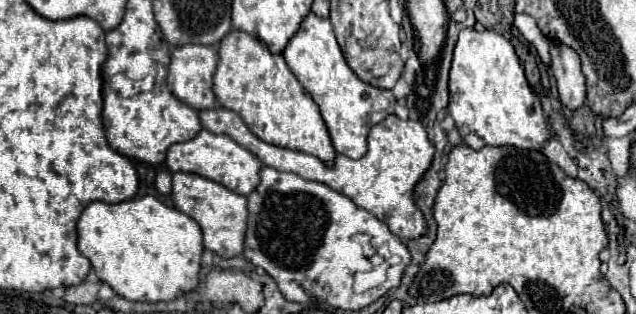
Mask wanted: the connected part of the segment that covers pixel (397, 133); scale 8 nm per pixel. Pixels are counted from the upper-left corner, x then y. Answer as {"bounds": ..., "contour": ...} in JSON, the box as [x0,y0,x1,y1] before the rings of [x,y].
{"bounds":[199,107,435,241],"contour":[[[217,107],[211,111],[199,111],[199,119],[205,129],[211,129],[213,133],[229,135],[235,143],[243,145],[247,151],[257,155],[263,165],[269,165],[279,171],[291,171],[309,181],[325,183],[331,189],[347,195],[357,207],[369,211],[379,221],[383,221],[391,229],[391,233],[397,235],[399,239],[407,241],[423,235],[425,221],[419,209],[415,209],[415,201],[411,201],[411,185],[415,185],[415,181],[419,181],[419,173],[423,173],[427,165],[431,165],[431,157],[435,155],[435,149],[427,137],[427,131],[423,129],[423,125],[419,125],[419,121],[411,121],[411,119],[403,121],[397,115],[387,115],[381,123],[369,129],[367,135],[369,149],[361,159],[349,159],[337,153],[333,167],[325,167],[325,163],[315,155],[261,141],[257,135],[253,135],[247,129],[241,117],[229,109]]]}

